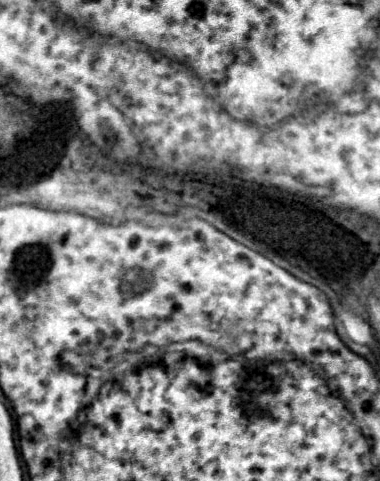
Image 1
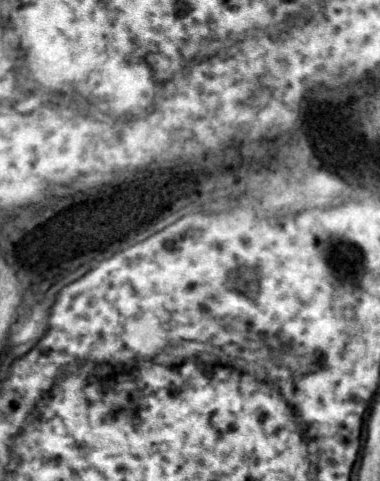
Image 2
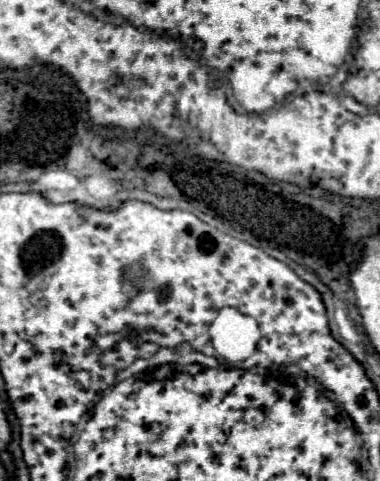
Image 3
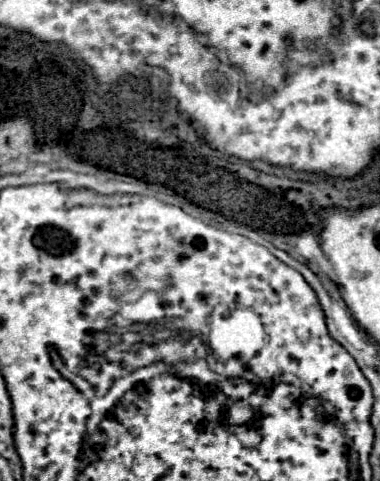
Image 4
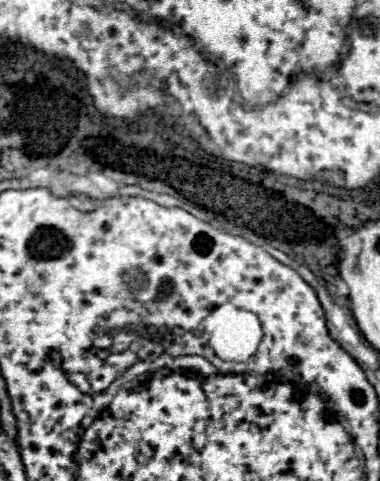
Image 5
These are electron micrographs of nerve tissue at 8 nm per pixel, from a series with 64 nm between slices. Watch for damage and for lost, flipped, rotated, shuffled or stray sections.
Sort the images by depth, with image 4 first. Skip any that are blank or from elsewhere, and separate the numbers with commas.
4, 5, 3, 2, 1

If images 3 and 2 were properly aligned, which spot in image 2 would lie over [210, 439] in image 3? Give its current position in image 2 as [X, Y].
[169, 439]

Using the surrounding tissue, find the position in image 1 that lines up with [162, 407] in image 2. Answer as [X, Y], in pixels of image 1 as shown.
[217, 407]

